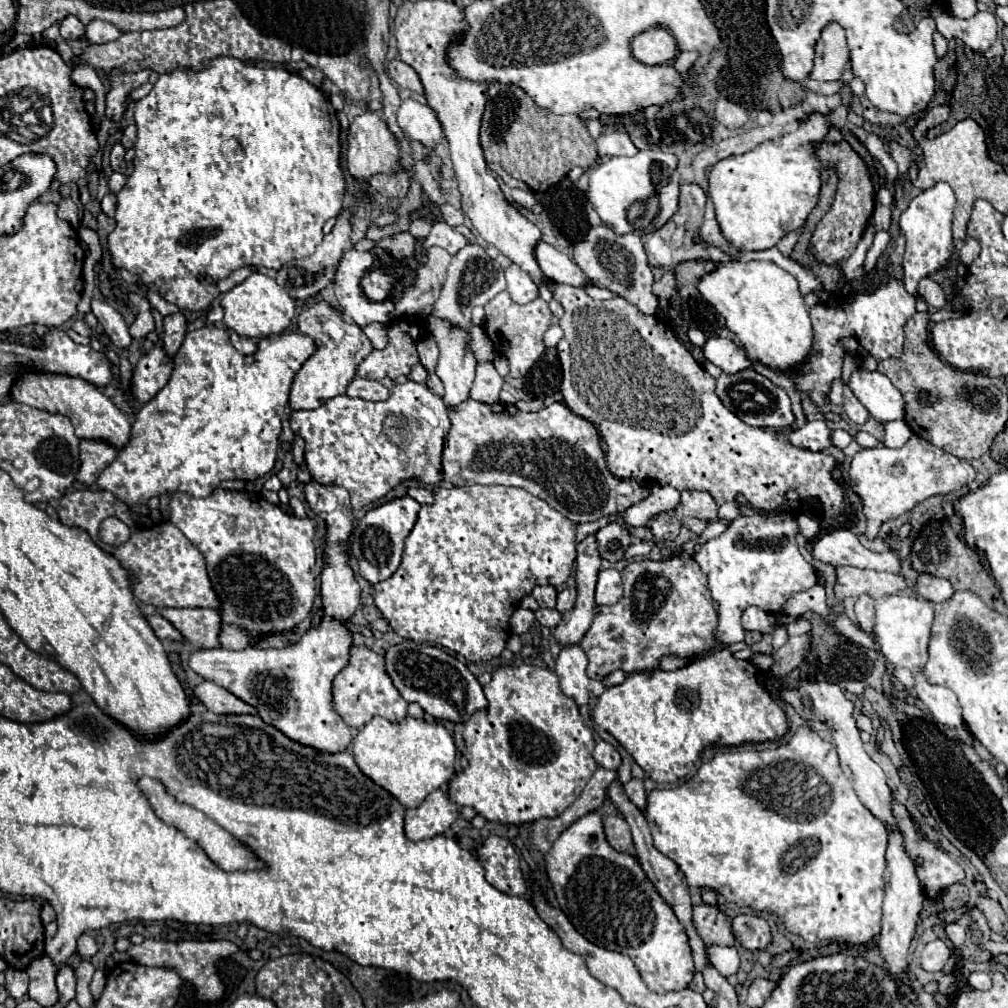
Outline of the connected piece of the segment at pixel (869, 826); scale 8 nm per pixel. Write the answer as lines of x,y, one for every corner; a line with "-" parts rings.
800,726
792,740
778,748
766,750
748,750
748,752
716,752
710,762
704,762
698,772
686,780
682,786
652,790
646,798
646,820
654,836
654,846
668,858
672,858
678,868
684,872
688,886
712,888
720,892
728,902
738,906
750,906
754,912
772,912
776,914
788,932
802,936
806,942
824,942
824,940
844,940
850,944
868,942
876,934
880,934
882,920
882,898
884,898
884,868
886,868
886,842
888,832
886,826
870,814
866,806
858,800
854,788
844,776
836,748
830,742
824,742
810,726

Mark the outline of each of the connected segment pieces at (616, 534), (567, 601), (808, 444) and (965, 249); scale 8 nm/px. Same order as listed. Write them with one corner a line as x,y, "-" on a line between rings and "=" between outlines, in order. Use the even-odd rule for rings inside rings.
610,522
604,528
600,528
596,532
596,538
600,544
600,556
610,562
622,560
624,552
630,546
630,532
618,522
=
564,588
558,592
558,604
556,610
560,612
568,612
574,608
574,600
576,600
576,588
=
822,420
806,422
802,428
790,432
790,442
796,448
804,448
804,450
812,450
812,452
822,452
822,450
832,446
830,428
=
968,238
968,240
966,240
966,244
962,246
960,256
962,256
962,260
966,262
966,266
968,266
976,256
978,256
978,252
980,252
980,250
978,250
978,246
980,246
980,244
978,244
976,240
972,240
972,238

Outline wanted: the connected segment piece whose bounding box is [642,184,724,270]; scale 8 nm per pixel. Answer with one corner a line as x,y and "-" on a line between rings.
698,184
680,186
680,208
678,208
678,212
660,230
654,230
652,234
642,236
650,266
674,270
680,262
686,262
686,260
714,260
714,262
724,260
724,254
720,250
704,246
698,238
698,230
700,230
700,224
704,218
704,204
706,204
706,194

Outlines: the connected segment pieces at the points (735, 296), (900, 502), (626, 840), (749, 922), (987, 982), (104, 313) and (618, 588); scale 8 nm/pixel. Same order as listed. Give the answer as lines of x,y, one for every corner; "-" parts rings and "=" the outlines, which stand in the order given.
720,262
712,274
698,282
698,290
726,318
726,326
754,362
788,376
792,366
810,358
814,332
808,308
796,278
774,262
=
912,434
902,448
876,446
856,452
848,468
848,478
852,482
852,490
862,498
864,516
868,522
866,536
872,540
884,522
912,510
918,502
934,494
948,494
968,486
974,480
974,468
928,440
=
608,816
604,818
604,832
608,844
618,852
630,852
632,850
632,836
626,820
622,816
=
738,914
732,920
732,928
734,928
734,936
740,942
740,946
744,946
750,952
764,950
772,940
768,922
760,916
754,916
754,914
752,916
=
972,972
968,976
968,984
972,988
976,988
976,990
988,990
992,986
992,978
988,974
984,974
984,972
=
92,300
92,314
98,318
98,322
104,326
104,332
110,336
112,344
120,350
128,348
132,338
128,334
128,326
122,318
122,314
118,310
114,310
110,304
100,302
100,300
=
600,570
596,586
596,604
616,604
622,596
622,578
618,570

